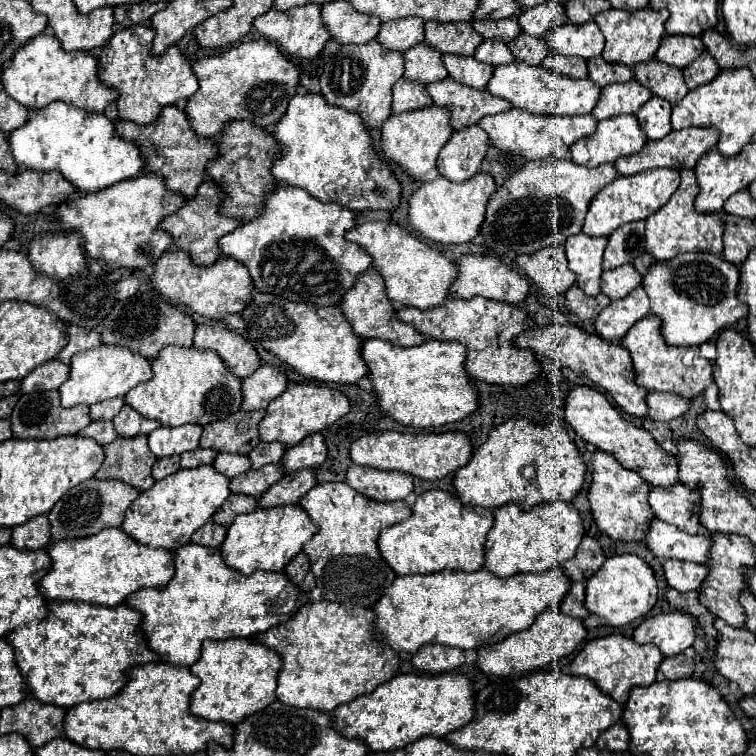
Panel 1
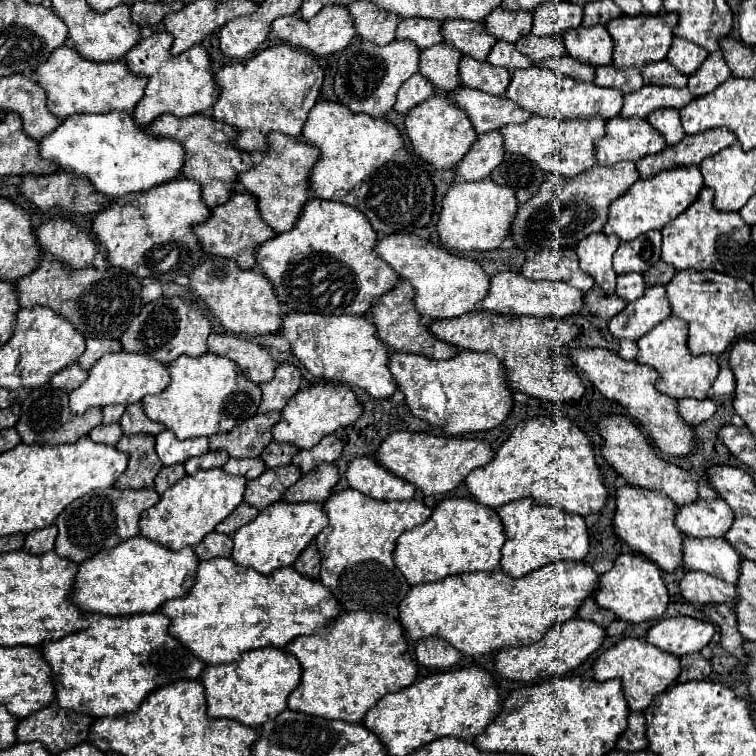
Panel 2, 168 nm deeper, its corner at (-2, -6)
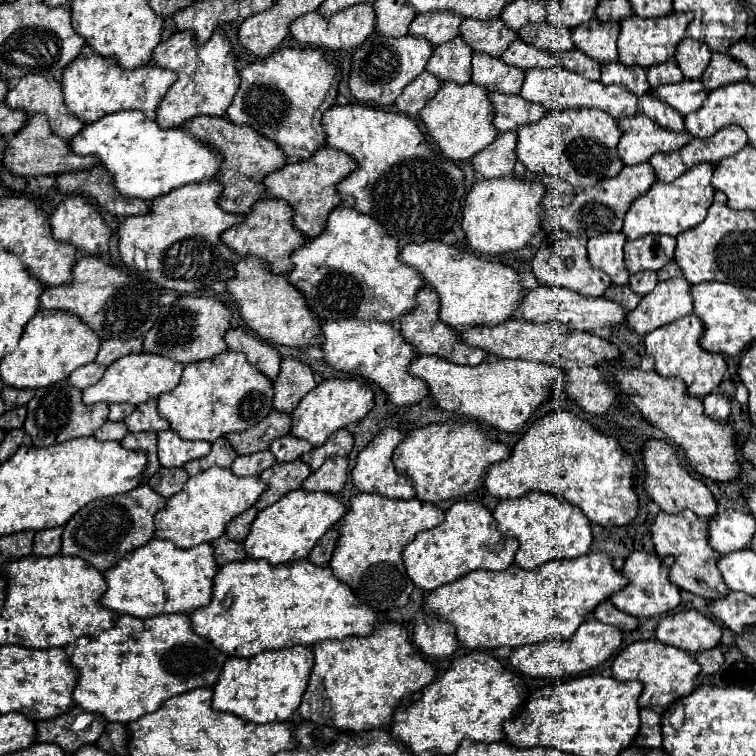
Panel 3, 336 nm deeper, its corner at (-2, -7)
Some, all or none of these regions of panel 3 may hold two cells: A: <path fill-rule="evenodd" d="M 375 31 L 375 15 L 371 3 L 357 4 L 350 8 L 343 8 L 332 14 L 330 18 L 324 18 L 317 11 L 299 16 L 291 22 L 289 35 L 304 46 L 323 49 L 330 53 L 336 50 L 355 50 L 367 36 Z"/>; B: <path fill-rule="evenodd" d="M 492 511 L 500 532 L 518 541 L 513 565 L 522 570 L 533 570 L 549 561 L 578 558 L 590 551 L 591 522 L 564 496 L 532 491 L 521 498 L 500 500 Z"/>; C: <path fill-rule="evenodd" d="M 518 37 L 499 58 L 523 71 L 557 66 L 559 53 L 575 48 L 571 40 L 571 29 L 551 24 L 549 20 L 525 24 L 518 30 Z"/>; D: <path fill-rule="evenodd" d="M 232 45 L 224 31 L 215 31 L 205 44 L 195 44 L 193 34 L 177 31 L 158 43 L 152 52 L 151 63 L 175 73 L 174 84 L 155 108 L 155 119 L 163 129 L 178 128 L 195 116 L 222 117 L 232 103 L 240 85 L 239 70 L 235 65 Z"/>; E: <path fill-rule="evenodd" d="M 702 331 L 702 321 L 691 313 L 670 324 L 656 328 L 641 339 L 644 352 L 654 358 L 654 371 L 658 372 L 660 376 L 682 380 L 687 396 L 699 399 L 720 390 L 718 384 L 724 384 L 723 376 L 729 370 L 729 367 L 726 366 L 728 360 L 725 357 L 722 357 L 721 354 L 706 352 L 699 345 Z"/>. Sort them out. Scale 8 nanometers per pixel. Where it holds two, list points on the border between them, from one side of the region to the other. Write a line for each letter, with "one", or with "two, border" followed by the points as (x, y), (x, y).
A: one
B: one
C: two, border (519, 38), (537, 49), (558, 53)
D: one
E: one

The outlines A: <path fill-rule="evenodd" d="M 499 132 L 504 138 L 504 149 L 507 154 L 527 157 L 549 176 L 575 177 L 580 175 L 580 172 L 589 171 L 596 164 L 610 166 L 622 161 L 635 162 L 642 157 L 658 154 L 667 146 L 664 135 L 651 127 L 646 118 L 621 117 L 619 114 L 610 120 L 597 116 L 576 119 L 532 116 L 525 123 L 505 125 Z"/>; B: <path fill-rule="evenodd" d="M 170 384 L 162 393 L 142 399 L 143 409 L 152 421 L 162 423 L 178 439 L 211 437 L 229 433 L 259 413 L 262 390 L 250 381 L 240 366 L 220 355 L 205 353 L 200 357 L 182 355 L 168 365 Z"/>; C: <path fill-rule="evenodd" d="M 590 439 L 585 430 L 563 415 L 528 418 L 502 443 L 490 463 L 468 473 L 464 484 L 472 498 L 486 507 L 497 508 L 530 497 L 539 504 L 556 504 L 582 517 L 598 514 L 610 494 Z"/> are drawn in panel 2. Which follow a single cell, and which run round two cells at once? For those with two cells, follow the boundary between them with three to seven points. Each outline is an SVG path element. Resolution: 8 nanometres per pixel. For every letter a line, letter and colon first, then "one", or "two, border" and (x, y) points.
A: two, border (607, 120), (605, 123), (605, 133), (595, 143), (594, 153), (597, 163)
B: one
C: one

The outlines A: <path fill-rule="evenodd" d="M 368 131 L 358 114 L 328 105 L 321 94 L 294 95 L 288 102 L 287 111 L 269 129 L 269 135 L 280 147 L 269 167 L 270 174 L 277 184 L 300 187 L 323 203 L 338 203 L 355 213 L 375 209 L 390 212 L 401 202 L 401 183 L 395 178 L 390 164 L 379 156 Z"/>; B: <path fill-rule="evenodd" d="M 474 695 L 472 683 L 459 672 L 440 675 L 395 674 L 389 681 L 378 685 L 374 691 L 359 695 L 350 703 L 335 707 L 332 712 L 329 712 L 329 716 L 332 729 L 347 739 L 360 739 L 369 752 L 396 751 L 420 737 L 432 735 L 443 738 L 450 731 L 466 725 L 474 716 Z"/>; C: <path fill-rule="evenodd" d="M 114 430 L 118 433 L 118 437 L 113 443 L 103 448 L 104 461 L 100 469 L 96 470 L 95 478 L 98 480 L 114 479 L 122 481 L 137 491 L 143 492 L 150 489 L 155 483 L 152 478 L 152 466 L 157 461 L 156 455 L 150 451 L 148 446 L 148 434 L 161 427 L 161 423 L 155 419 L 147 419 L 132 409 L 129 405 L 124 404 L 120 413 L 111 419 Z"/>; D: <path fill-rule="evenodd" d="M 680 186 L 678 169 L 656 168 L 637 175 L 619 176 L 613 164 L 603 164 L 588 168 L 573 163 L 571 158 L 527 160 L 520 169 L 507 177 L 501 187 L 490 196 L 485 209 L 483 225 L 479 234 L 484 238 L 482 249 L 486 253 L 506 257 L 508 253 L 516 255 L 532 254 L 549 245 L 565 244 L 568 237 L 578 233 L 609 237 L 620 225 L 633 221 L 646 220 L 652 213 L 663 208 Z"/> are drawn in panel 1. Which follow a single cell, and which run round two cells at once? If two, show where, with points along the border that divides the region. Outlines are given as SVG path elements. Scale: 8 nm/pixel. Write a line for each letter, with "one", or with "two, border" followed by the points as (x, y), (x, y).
A: one
B: one
C: two, border (118, 436), (130, 437), (138, 434), (146, 436)
D: two, border (619, 176), (608, 182), (589, 201), (581, 231)

